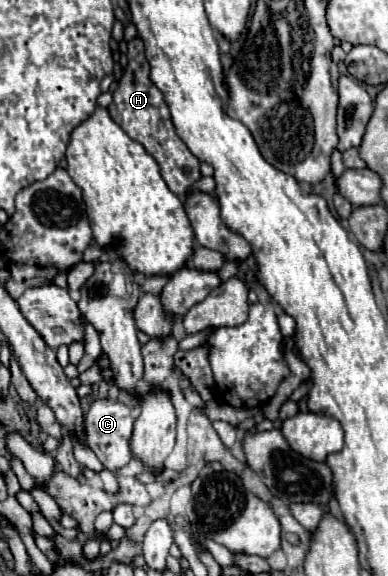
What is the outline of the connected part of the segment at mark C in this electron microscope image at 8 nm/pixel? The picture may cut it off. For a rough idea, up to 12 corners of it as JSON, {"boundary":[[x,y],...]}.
{"boundary":[[96,400],[84,440],[108,470],[132,460],[130,408]]}

